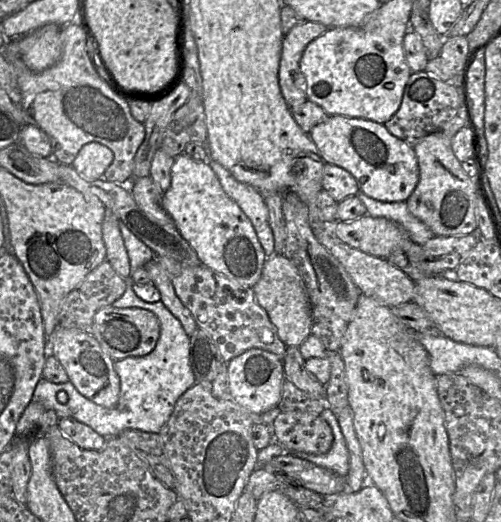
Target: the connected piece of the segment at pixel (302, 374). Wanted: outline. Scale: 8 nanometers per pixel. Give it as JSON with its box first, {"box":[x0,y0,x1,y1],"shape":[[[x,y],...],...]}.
{"box":[282,346,326,399],"shape":[[[287,346],[282,357],[285,380],[290,381],[309,396],[326,399],[325,385],[315,379],[305,368],[305,359],[300,354],[298,347]]]}

